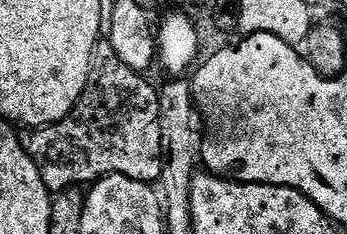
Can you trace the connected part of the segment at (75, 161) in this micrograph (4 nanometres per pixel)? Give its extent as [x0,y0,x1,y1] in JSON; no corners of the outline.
[22,57,163,193]

